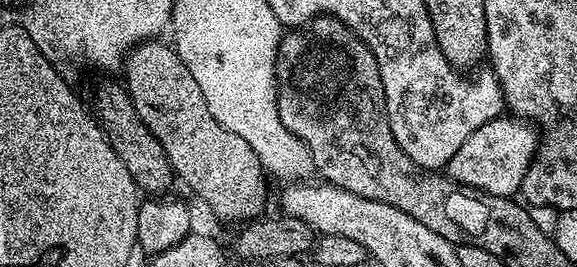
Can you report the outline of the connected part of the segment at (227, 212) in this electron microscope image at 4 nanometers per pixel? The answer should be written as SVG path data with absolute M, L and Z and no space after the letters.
M153 38L136 45L122 65L122 80L134 102L134 110L138 110L138 118L142 118L150 134L162 142L162 150L166 150L166 158L179 183L181 180L218 219L239 222L256 219L265 211L263 208L268 200L269 180L258 154L250 150L250 142L246 142L246 138L238 138L238 134L226 130L226 126L222 126L222 122L210 114L210 106L206 106L206 98L202 98L202 90L194 74L190 74L186 62L182 62L175 47L171 43L163 44L162 41Z

